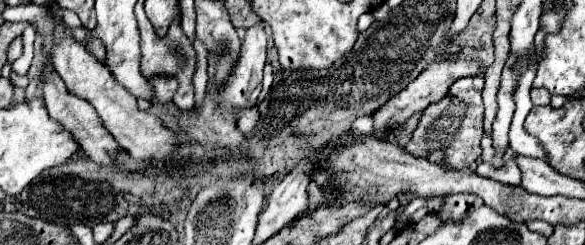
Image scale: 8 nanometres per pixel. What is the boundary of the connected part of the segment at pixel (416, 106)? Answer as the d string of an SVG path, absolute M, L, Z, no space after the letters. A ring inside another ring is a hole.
M478 58L472 60L442 60L442 62L434 62L430 64L430 68L426 68L414 82L410 82L402 92L398 92L396 96L392 96L382 108L378 108L378 112L374 112L374 130L384 130L384 128L392 128L394 124L400 126L404 124L412 114L422 112L424 108L428 108L432 102L442 100L442 96L446 96L446 90L450 90L450 84L454 84L454 80L464 78L464 76L480 76L484 72L484 64Z

